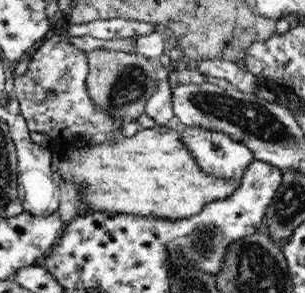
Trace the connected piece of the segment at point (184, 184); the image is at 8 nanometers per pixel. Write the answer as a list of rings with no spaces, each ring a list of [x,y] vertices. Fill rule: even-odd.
[[[167,126],[148,128],[112,144],[71,147],[65,153],[61,143],[51,148],[55,175],[75,187],[86,213],[145,214],[159,218],[191,218],[207,202],[229,198],[240,188],[240,180],[220,180],[206,174],[183,145],[179,133]]]

